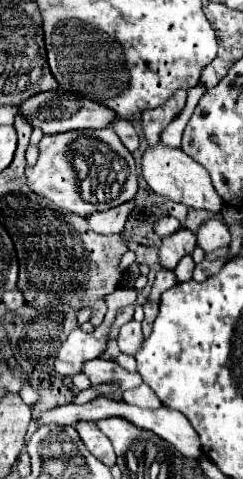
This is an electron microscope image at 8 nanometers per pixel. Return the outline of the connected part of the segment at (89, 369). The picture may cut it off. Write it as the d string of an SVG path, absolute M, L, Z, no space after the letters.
M95 358L91 362L85 362L85 370L83 372L89 376L93 386L117 382L117 384L123 386L123 392L125 392L125 390L137 388L141 384L141 376L137 372L127 372L113 360Z

